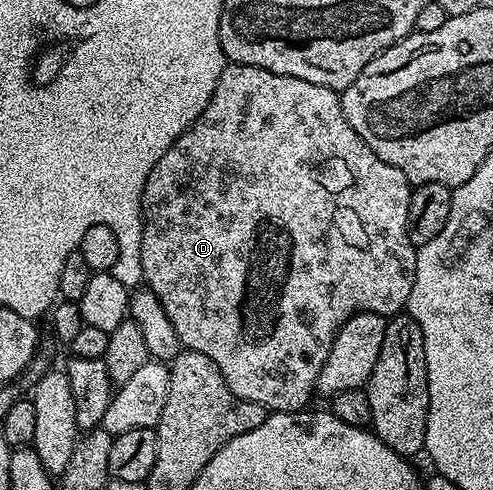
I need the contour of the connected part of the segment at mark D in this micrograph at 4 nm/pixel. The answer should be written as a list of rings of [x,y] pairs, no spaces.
[[[235,64],[225,65],[222,76],[218,76],[218,84],[210,96],[210,104],[206,104],[206,108],[200,113],[195,124],[189,130],[184,130],[182,136],[178,136],[178,140],[174,140],[174,144],[170,144],[170,148],[166,148],[162,160],[158,160],[158,164],[154,164],[154,168],[146,180],[146,188],[142,192],[142,208],[140,209],[140,218],[144,222],[142,224],[142,248],[140,249],[144,282],[147,289],[153,290],[158,296],[162,308],[166,308],[166,316],[170,316],[170,324],[174,324],[174,332],[178,332],[181,347],[194,352],[202,352],[202,356],[210,356],[210,360],[214,360],[218,372],[222,372],[222,376],[226,380],[230,392],[234,392],[234,396],[238,396],[242,400],[250,400],[254,404],[262,404],[269,412],[293,414],[296,410],[305,409],[311,403],[308,401],[311,400],[312,394],[314,395],[316,381],[326,364],[326,356],[330,356],[330,348],[334,344],[338,332],[346,324],[346,320],[350,320],[350,316],[354,316],[358,312],[395,316],[407,307],[410,288],[414,288],[417,252],[417,247],[410,244],[408,235],[408,213],[410,212],[412,191],[413,187],[406,180],[406,176],[402,176],[402,172],[398,172],[398,168],[394,168],[394,164],[386,164],[386,160],[377,156],[370,148],[370,144],[366,144],[366,140],[362,140],[362,136],[358,136],[358,132],[354,132],[354,128],[350,128],[340,103],[340,94],[337,91],[326,88],[322,84],[310,84],[310,80],[298,80],[294,76],[266,72],[262,68]]]

